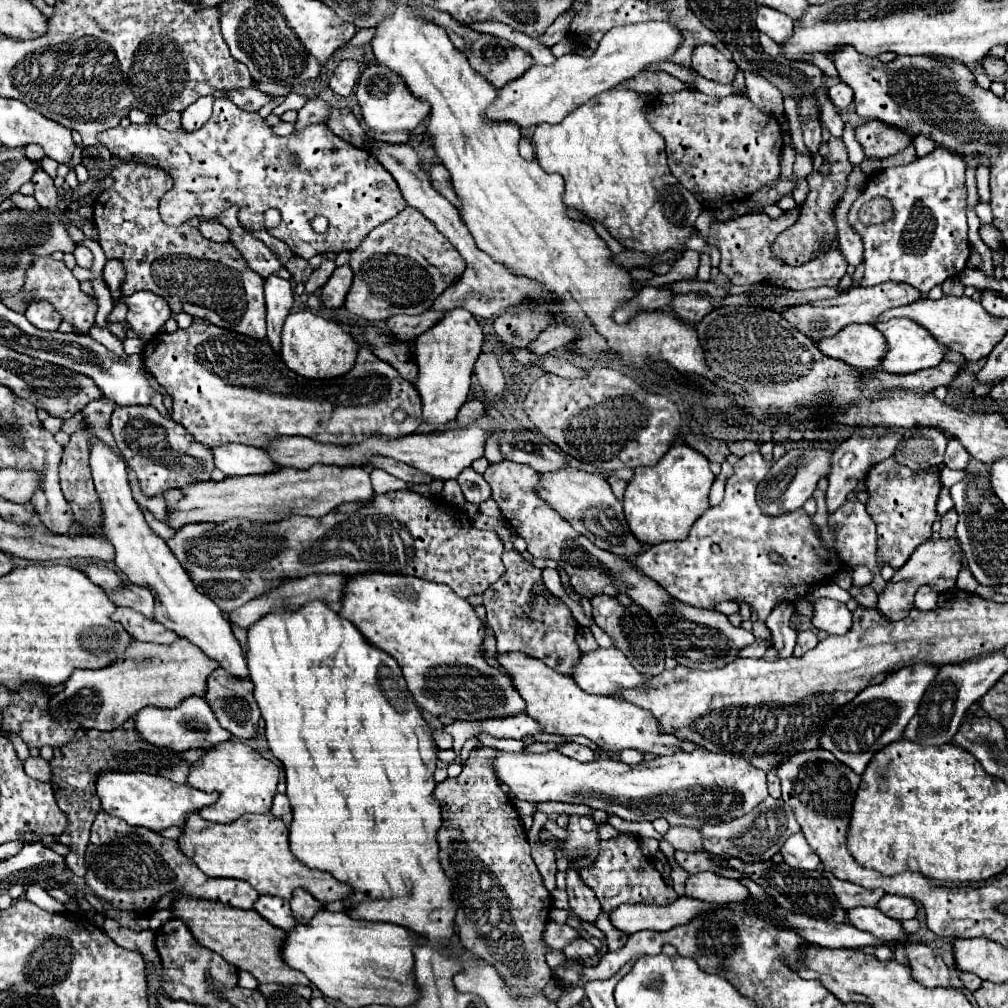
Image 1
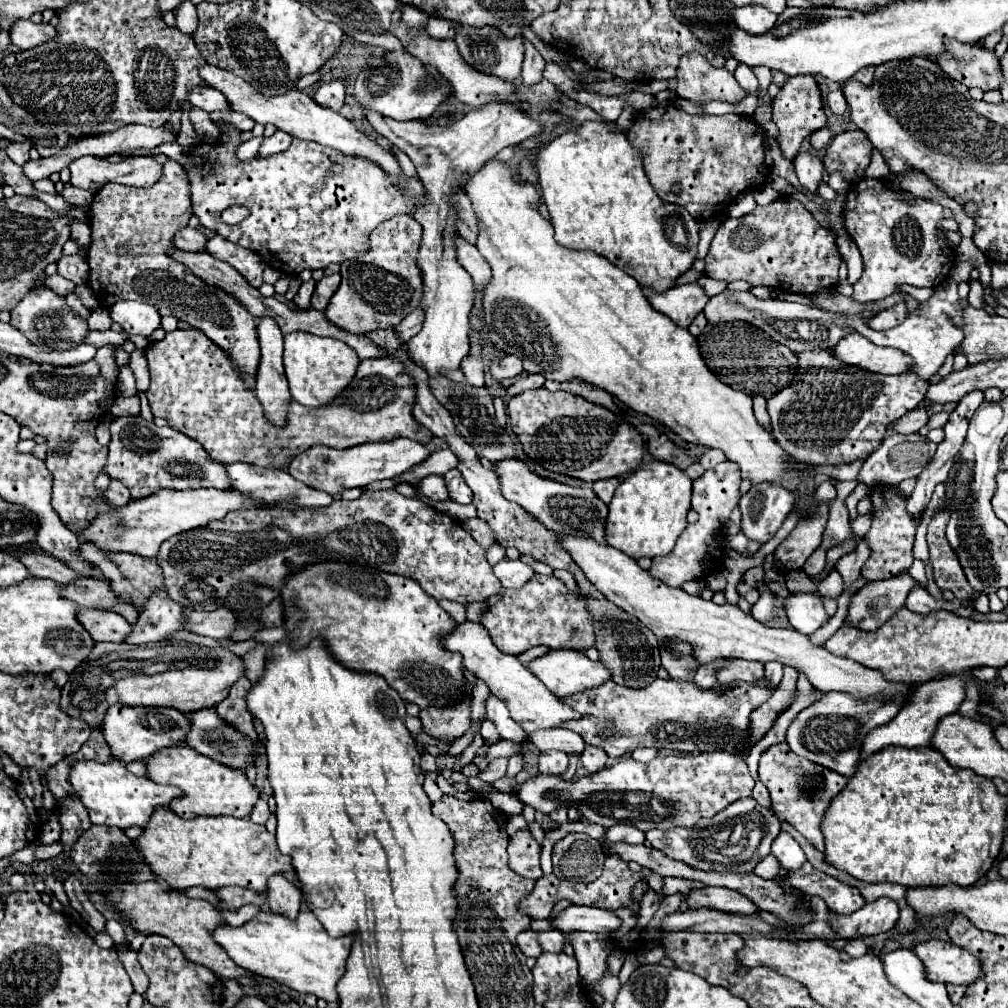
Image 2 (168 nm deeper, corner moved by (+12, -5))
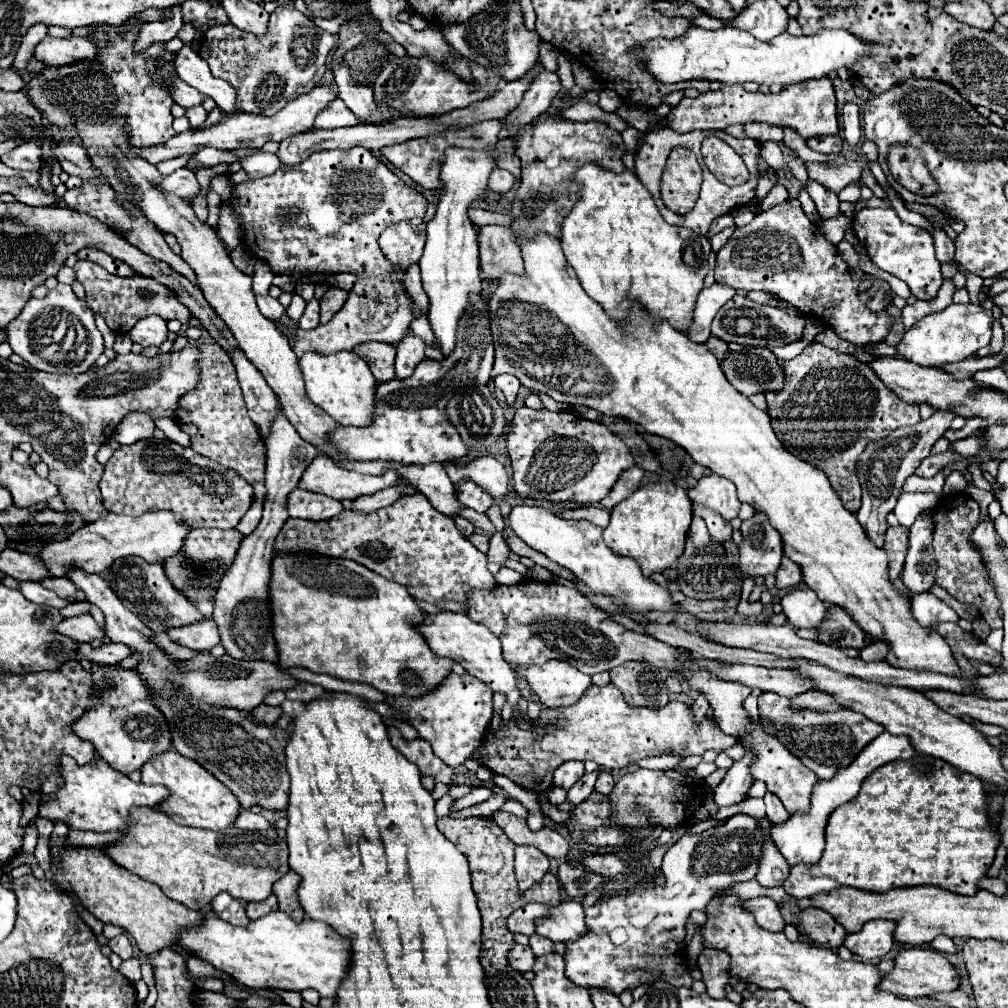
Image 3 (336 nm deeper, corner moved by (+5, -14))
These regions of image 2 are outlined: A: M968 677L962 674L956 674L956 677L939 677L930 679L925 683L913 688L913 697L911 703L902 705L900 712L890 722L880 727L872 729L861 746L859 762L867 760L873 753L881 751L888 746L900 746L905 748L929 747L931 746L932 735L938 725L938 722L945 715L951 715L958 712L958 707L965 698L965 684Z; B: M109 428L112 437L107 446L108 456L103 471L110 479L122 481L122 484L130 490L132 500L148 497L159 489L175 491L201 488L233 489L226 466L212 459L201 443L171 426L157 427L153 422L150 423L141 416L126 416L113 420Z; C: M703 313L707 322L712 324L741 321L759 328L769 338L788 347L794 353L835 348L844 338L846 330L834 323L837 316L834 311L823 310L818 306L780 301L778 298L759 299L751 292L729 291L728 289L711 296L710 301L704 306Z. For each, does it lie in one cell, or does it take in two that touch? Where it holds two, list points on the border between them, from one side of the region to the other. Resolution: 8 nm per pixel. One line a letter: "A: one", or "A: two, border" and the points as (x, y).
A: one
B: one
C: one

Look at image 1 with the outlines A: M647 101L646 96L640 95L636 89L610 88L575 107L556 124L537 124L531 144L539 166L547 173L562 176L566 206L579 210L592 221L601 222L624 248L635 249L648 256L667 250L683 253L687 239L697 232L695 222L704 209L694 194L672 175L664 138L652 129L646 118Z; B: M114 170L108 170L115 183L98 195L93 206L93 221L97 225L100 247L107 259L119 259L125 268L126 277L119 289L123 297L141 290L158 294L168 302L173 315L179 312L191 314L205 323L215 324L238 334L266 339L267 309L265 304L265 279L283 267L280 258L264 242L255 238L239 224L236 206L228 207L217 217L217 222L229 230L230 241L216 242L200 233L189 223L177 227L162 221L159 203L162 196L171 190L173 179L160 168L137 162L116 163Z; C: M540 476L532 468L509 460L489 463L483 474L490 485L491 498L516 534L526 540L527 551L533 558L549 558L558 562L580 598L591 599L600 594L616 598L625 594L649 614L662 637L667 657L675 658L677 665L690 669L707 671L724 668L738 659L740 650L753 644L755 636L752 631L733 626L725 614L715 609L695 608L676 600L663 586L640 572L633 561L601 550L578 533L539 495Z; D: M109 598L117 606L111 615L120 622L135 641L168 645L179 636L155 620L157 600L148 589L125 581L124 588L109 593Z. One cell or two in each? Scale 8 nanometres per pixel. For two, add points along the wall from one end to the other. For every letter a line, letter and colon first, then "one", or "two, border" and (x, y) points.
A: one
B: two, border (230, 240), (243, 255), (244, 260), (264, 279)
C: one
D: two, border (117, 607), (124, 606), (134, 609), (154, 620)

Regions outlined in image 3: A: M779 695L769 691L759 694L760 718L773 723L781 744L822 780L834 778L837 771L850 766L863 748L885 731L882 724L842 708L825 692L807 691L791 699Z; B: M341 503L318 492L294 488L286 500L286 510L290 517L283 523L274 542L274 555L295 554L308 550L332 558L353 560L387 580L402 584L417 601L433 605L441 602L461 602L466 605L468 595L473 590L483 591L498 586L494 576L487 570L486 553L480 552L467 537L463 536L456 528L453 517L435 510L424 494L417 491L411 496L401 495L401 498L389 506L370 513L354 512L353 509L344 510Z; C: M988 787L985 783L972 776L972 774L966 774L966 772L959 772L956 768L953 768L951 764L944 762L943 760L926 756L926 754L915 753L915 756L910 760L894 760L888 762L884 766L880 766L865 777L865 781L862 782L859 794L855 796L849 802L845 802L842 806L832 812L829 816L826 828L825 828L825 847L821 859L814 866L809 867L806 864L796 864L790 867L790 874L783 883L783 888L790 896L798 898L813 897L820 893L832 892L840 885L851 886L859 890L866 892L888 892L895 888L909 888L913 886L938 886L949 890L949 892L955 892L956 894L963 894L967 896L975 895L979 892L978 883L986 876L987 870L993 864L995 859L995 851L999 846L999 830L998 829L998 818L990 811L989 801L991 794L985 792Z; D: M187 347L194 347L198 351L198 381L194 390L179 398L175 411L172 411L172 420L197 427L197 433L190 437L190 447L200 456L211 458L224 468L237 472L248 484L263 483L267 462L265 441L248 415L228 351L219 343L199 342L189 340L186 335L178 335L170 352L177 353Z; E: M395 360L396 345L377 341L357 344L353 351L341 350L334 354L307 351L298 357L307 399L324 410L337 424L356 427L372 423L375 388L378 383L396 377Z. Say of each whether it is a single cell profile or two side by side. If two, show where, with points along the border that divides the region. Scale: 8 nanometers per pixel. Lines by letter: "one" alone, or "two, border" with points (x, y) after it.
A: two, border (790, 699), (789, 706), (794, 710), (834, 711), (842, 708)
B: two, border (343, 510), (331, 518), (318, 521), (289, 517)
C: two, border (810, 867), (809, 870), (814, 875), (828, 875), (840, 884)
D: one
E: two, border (352, 351), (364, 361), (378, 382)

